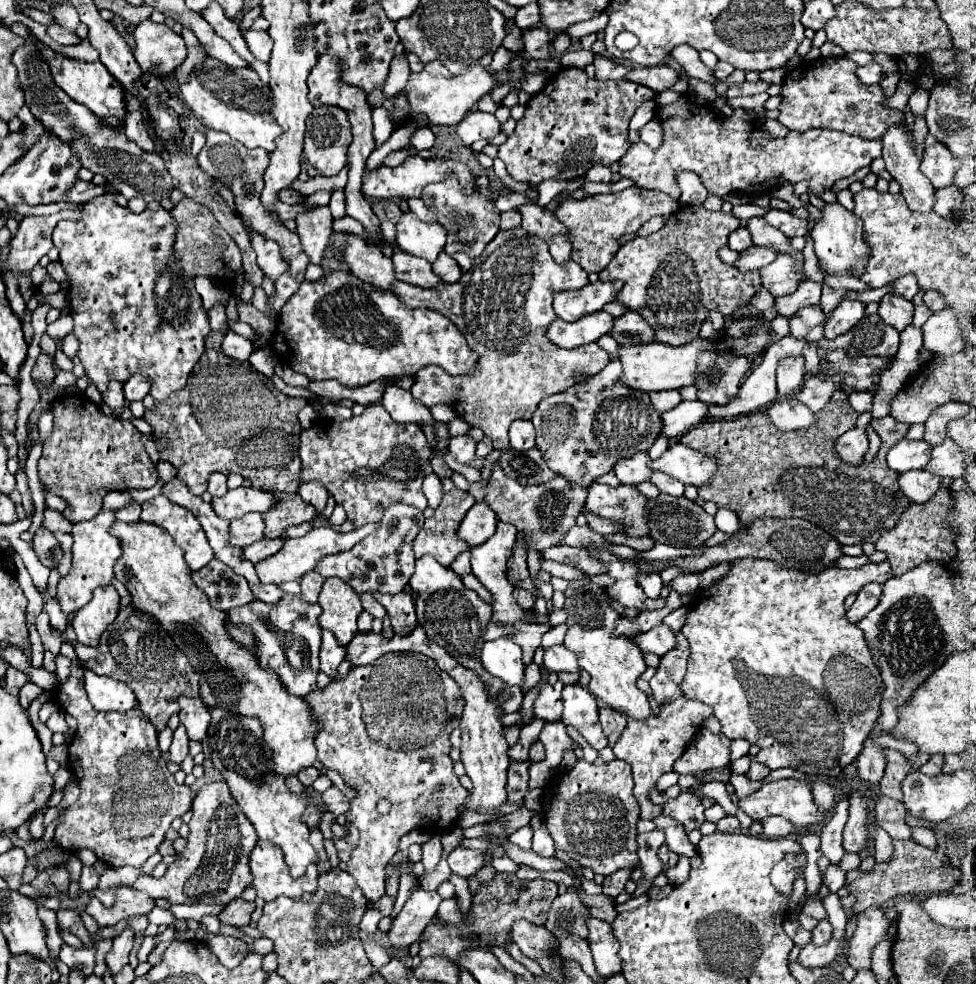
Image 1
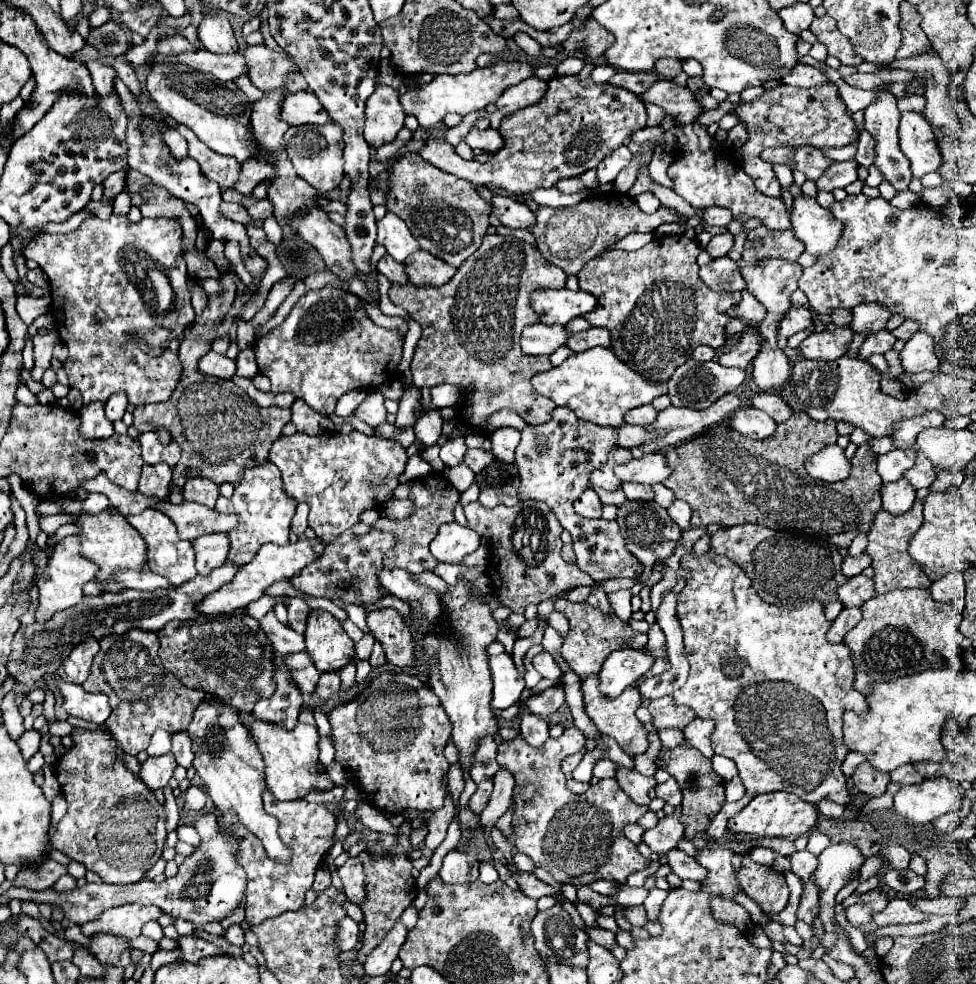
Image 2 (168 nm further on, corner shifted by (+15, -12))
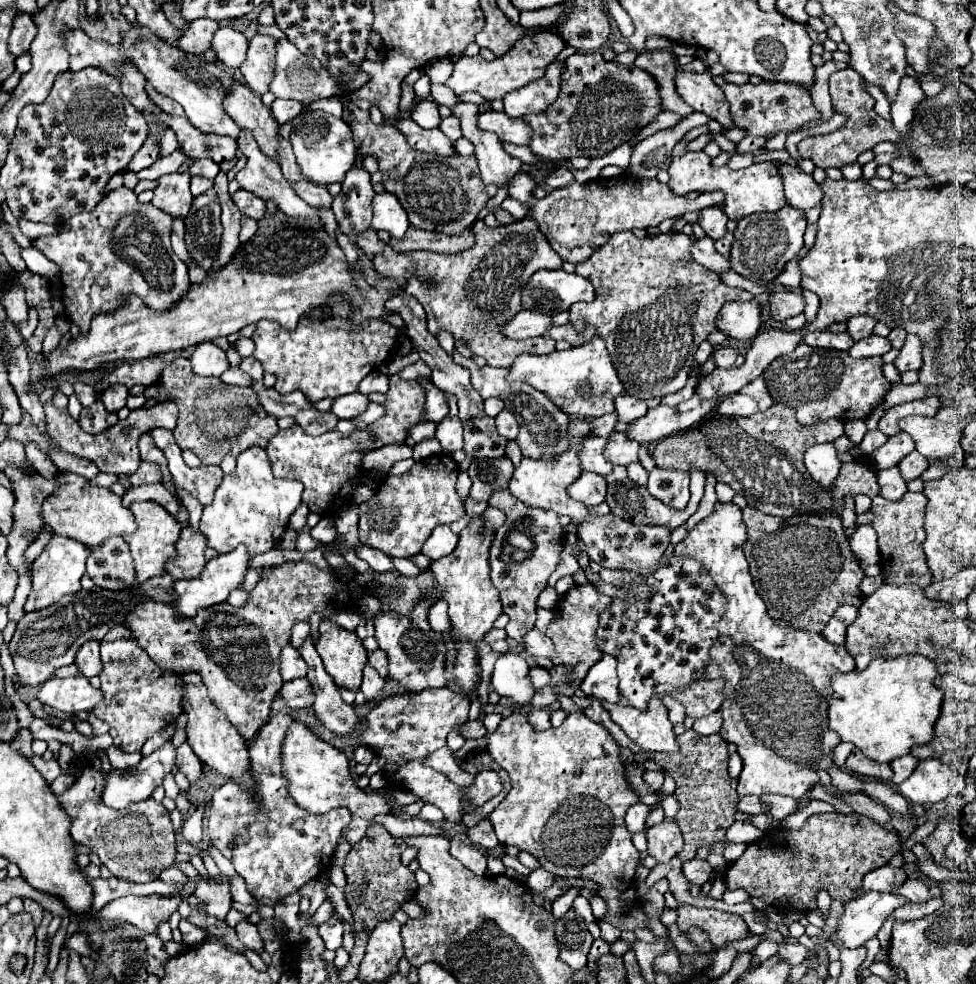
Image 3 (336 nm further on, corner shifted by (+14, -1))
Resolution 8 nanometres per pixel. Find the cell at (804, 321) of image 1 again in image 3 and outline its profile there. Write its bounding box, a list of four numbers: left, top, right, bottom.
[767,291,803,321]

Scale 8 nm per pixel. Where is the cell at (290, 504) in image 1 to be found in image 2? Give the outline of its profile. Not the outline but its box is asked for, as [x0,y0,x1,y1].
[216,462,296,564]

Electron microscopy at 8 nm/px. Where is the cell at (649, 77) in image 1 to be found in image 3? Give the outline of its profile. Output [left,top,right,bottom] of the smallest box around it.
[675,69,735,129]

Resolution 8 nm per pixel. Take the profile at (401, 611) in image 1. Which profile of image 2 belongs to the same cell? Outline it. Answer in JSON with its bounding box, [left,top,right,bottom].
[366,608,414,668]

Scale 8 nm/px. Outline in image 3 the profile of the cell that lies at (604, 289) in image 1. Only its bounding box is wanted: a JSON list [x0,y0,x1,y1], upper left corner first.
[521,269,595,315]

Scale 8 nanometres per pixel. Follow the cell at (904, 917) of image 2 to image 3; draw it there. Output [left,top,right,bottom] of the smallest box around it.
[833,891,907,949]

